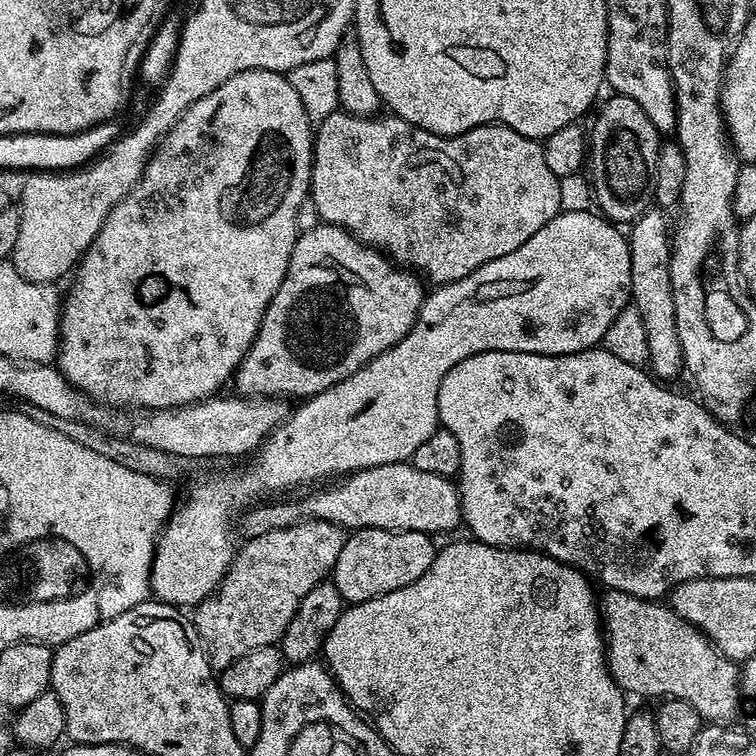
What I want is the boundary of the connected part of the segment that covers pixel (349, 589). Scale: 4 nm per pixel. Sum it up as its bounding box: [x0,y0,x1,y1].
[330,528,438,604]

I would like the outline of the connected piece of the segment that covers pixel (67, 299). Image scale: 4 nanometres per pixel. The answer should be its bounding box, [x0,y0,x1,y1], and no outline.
[58,70,314,410]

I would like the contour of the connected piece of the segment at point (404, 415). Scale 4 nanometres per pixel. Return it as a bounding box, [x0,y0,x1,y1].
[151,211,632,610]

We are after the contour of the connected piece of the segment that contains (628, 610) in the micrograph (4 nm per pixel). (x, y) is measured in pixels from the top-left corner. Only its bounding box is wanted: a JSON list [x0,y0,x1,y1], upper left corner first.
[602,590,742,722]

